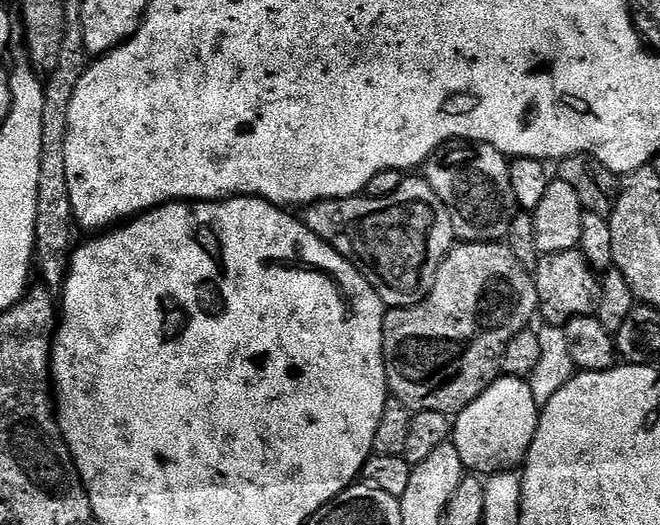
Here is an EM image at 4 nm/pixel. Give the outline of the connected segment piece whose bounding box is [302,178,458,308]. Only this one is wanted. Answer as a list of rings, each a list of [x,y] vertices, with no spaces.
[[[406,178],[398,190],[394,190],[394,194],[386,194],[386,198],[361,194],[341,200],[320,200],[317,204],[307,205],[303,212],[304,225],[331,248],[338,250],[338,254],[352,261],[388,308],[409,308],[427,298],[434,286],[434,278],[438,278],[438,266],[442,266],[446,254],[458,240],[450,210],[423,178]]]

